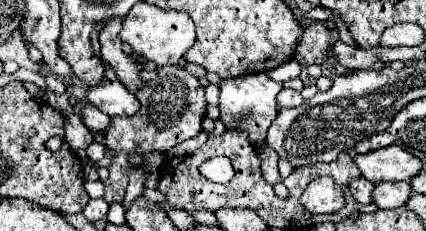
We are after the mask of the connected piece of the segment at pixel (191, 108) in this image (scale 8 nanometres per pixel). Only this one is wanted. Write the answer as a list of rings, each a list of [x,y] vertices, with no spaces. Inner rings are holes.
[[[167,65],[157,69],[157,77],[135,91],[141,109],[133,117],[113,117],[105,131],[105,147],[111,151],[151,153],[169,151],[177,143],[195,137],[205,119],[205,93],[197,77],[187,73],[183,65]]]

